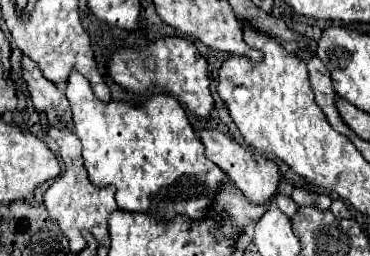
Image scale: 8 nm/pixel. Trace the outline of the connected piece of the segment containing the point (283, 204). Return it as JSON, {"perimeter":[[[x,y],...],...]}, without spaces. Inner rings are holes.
{"perimeter":[[[278,193],[278,195],[276,195],[276,203],[278,203],[278,209],[284,211],[288,217],[294,217],[294,213],[298,211],[298,205],[294,203],[294,199],[292,199],[290,195]]]}

